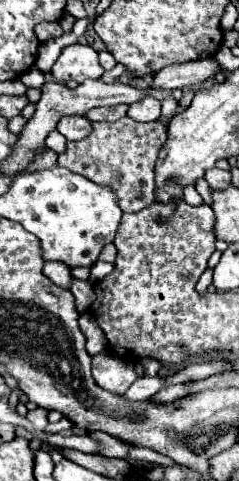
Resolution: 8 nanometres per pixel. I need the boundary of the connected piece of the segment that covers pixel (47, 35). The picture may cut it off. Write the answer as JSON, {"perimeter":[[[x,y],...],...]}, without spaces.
{"perimeter":[[[45,22],[45,24],[35,26],[35,36],[39,38],[39,42],[47,42],[51,38],[63,36],[63,30],[61,30],[59,22]]]}

